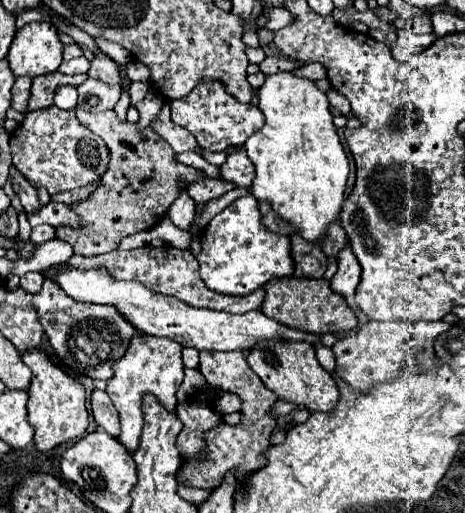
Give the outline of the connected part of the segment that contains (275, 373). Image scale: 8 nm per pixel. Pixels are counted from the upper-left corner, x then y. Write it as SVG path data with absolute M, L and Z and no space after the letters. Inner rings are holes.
M265 344L265 348L253 348L247 360L253 372L257 372L263 384L267 384L279 400L293 402L309 412L333 412L337 406L339 388L333 376L319 366L311 344Z

